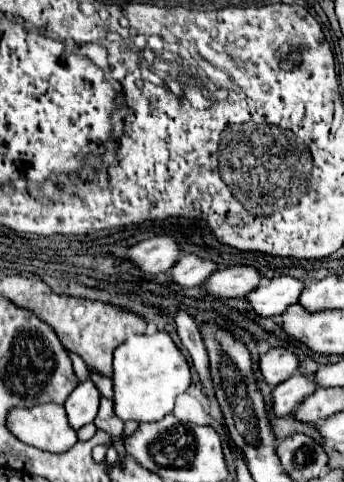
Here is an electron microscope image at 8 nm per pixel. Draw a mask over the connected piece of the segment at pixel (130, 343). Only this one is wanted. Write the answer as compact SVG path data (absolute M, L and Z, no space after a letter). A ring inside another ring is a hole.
M157 331L155 335L131 335L125 343L121 343L113 353L113 411L121 421L137 421L151 423L159 421L173 411L173 401L181 395L191 383L191 369L181 351L175 347L171 337L165 331Z

